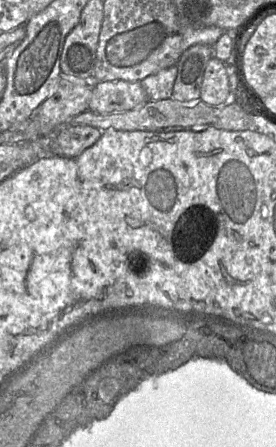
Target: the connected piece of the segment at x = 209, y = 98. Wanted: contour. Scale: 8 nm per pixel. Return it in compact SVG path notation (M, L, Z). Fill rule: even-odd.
M214 56L207 63L204 71L200 100L211 106L222 106L230 100L225 64Z

